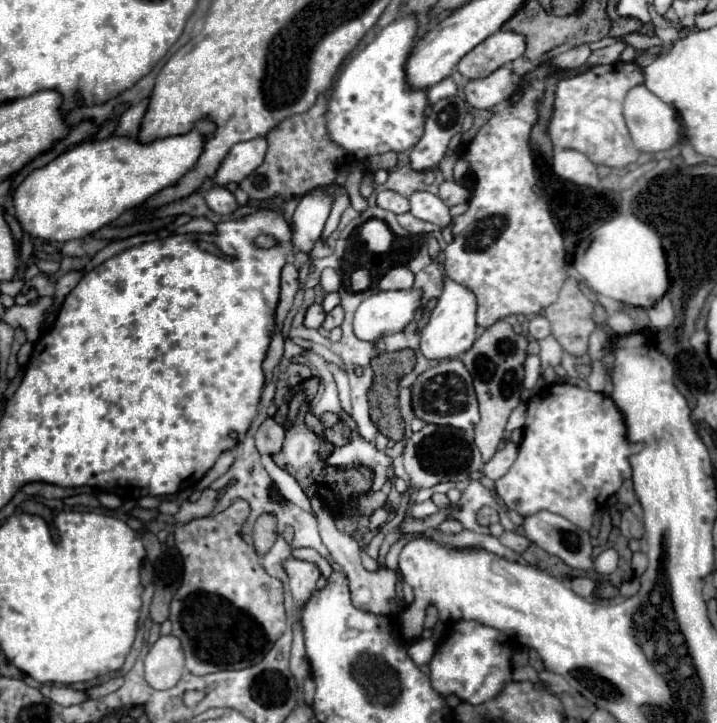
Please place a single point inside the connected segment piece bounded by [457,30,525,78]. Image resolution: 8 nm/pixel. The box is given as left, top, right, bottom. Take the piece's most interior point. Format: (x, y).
(502, 47)

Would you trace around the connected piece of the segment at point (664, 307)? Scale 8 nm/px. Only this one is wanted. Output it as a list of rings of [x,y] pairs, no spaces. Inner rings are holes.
[[[663,296],[653,308],[649,308],[647,314],[649,314],[651,326],[657,328],[657,330],[669,328],[673,324],[673,304],[669,302],[667,296]]]

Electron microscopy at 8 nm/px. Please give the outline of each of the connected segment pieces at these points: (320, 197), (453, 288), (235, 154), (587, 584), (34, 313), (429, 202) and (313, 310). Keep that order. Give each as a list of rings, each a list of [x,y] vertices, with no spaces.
[[[321,188],[301,198],[301,204],[297,206],[293,214],[293,222],[291,222],[293,244],[297,250],[309,252],[315,240],[321,238],[331,204],[333,204],[333,198]]]
[[[445,280],[443,294],[437,300],[435,310],[429,316],[427,326],[421,330],[421,354],[429,360],[445,360],[445,358],[459,358],[473,346],[477,338],[477,324],[475,324],[475,310],[477,302],[475,296],[463,288],[461,284],[455,284],[453,280]]]
[[[257,138],[257,140],[235,144],[229,150],[227,158],[223,160],[221,168],[217,170],[217,174],[213,178],[209,178],[201,186],[201,190],[209,190],[215,184],[219,184],[219,186],[225,186],[229,182],[237,182],[239,184],[257,166],[261,166],[261,162],[265,158],[265,150],[267,150],[267,140],[265,138]]]
[[[573,578],[571,580],[571,590],[583,598],[591,598],[595,590],[595,580],[591,578]]]
[[[45,296],[41,298],[35,306],[13,306],[7,308],[1,316],[1,322],[13,326],[13,328],[25,328],[25,332],[29,334],[29,340],[35,342],[39,338],[39,324],[43,322],[45,312],[53,306],[53,298]]]
[[[415,192],[411,198],[411,214],[415,218],[439,224],[439,226],[449,226],[451,224],[451,214],[449,208],[445,206],[445,202],[431,194],[431,192]]]
[[[311,304],[307,314],[305,314],[305,326],[307,328],[319,328],[325,320],[325,312],[321,308],[321,304]]]

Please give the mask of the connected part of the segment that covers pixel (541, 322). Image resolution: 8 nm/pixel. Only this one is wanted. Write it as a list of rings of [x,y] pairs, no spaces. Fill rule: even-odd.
[[[535,316],[529,320],[529,336],[531,338],[541,340],[541,338],[547,338],[549,334],[551,334],[551,326],[545,316]]]

